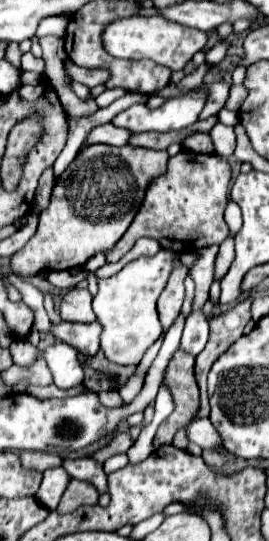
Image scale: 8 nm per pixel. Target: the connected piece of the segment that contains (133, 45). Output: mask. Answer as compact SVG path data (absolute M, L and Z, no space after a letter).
M129 16L129 18L119 18L115 22L109 22L101 34L101 40L103 40L103 48L113 58L127 58L127 60L151 58L171 70L183 70L189 58L193 58L193 54L203 50L203 46L207 44L207 32L193 30L177 22L169 22L161 16L149 16L149 18Z

